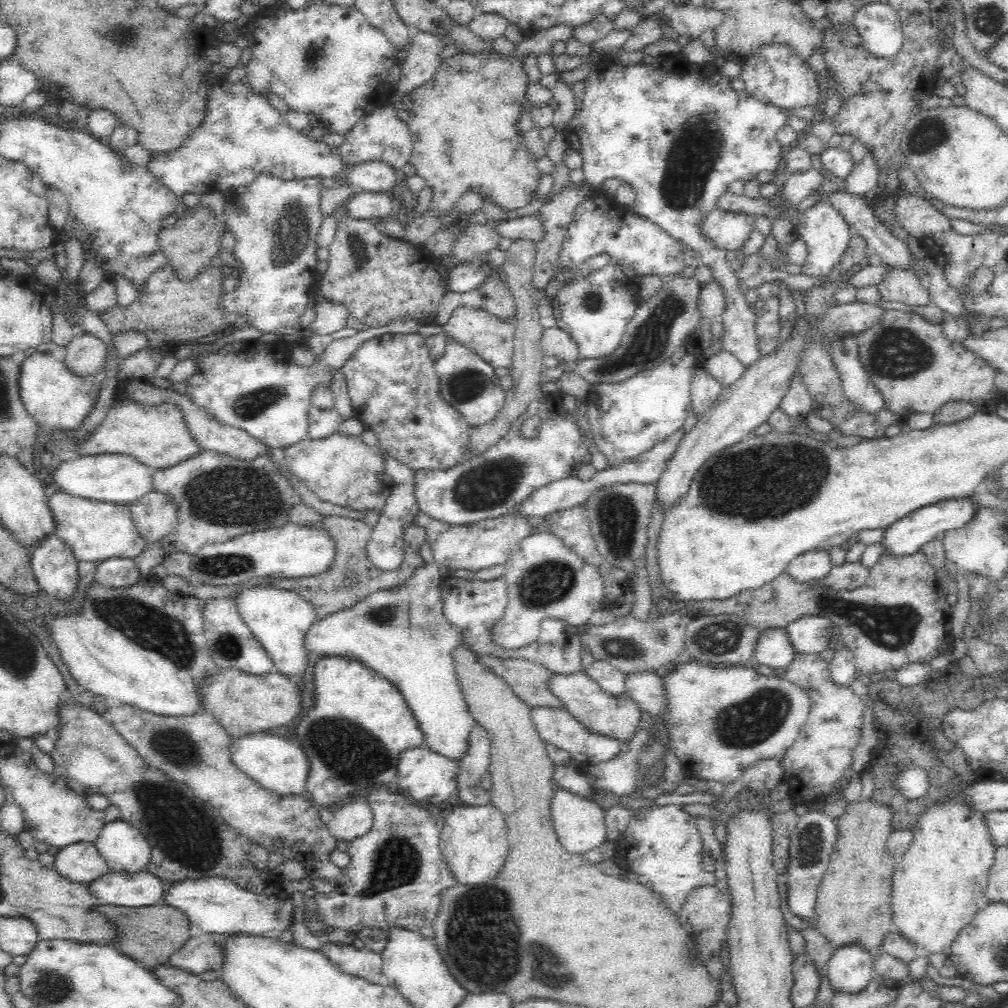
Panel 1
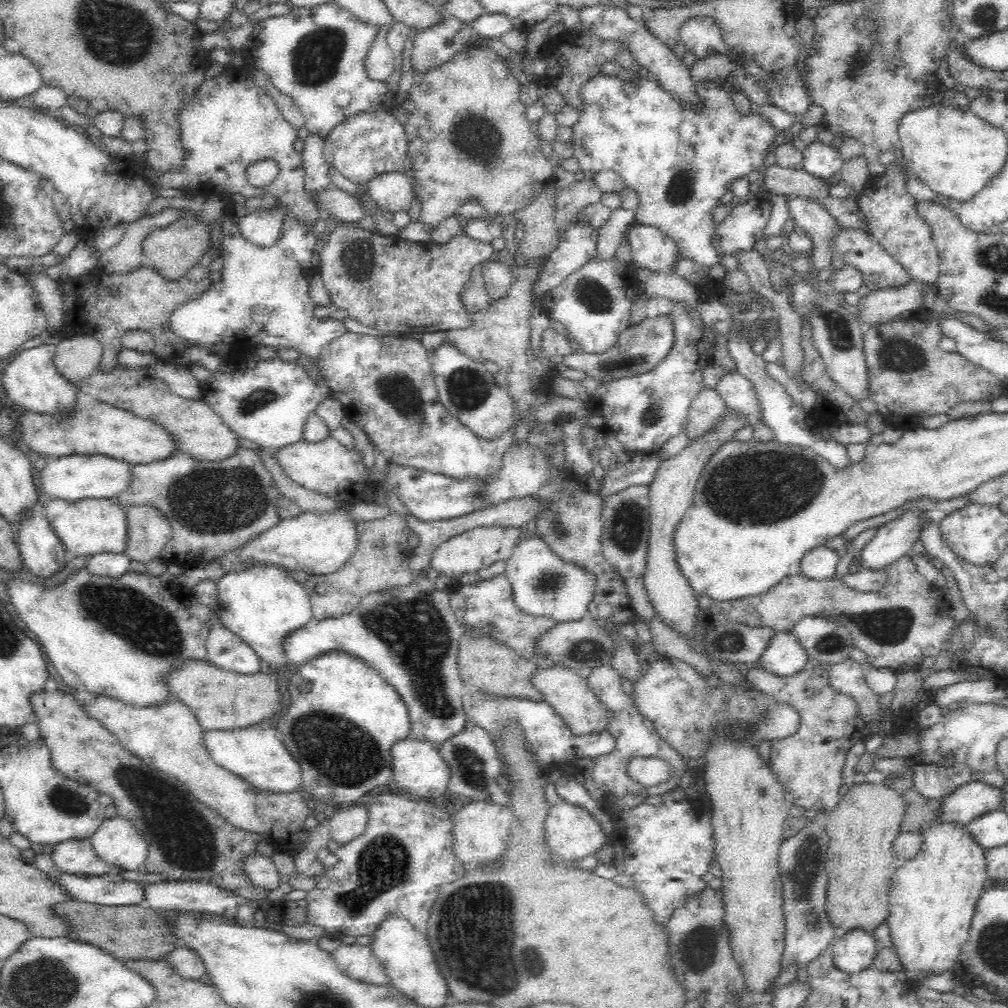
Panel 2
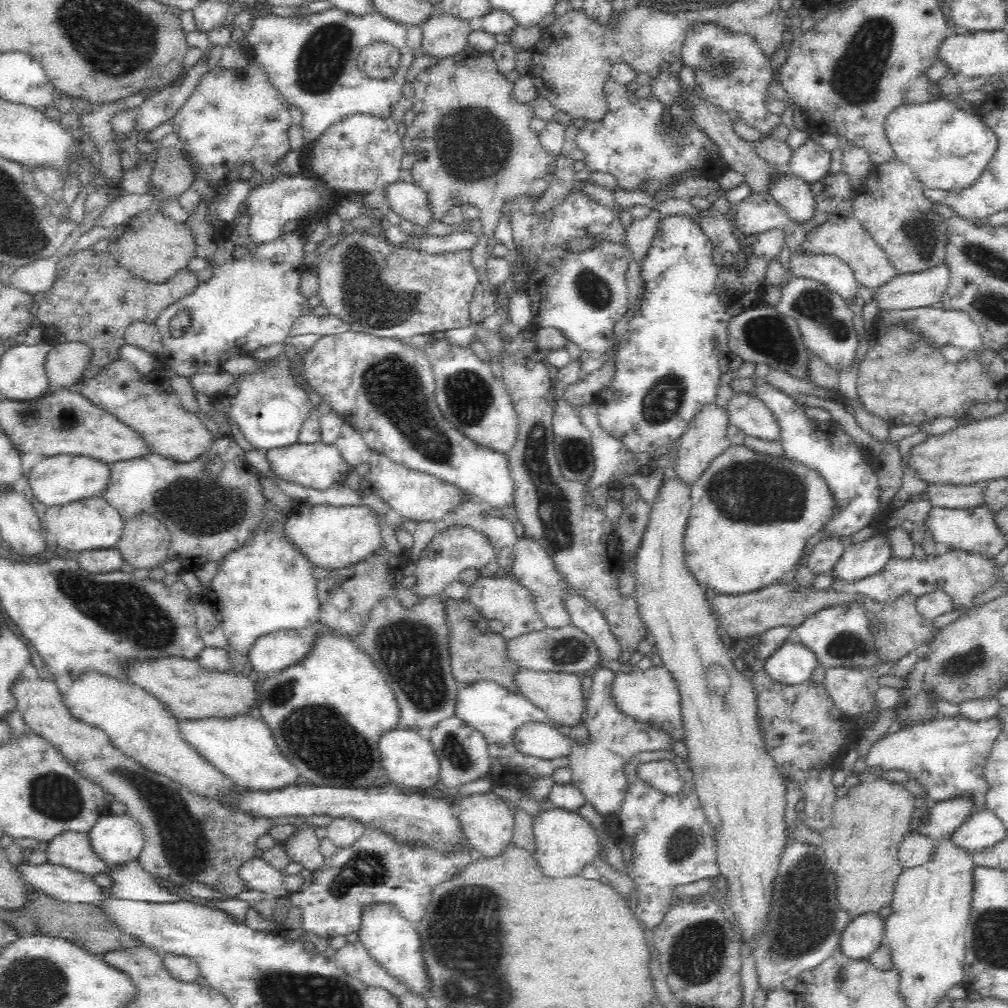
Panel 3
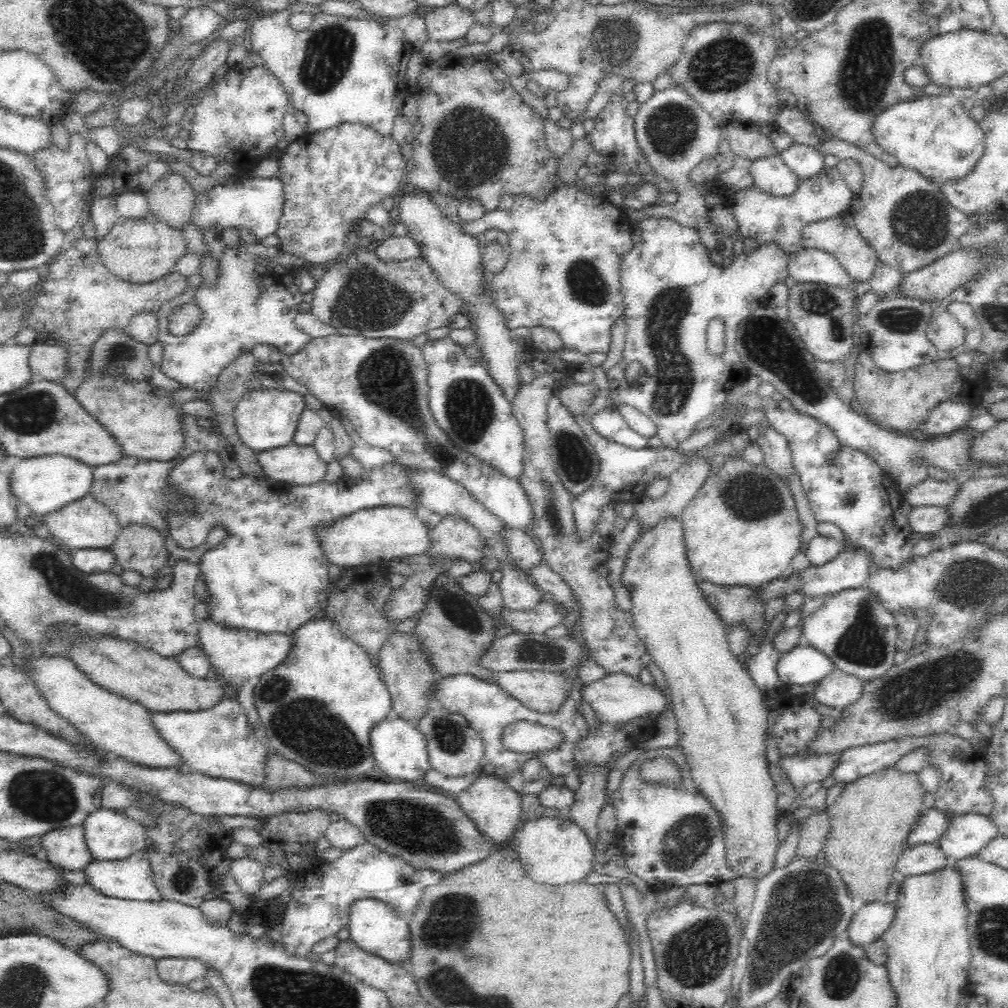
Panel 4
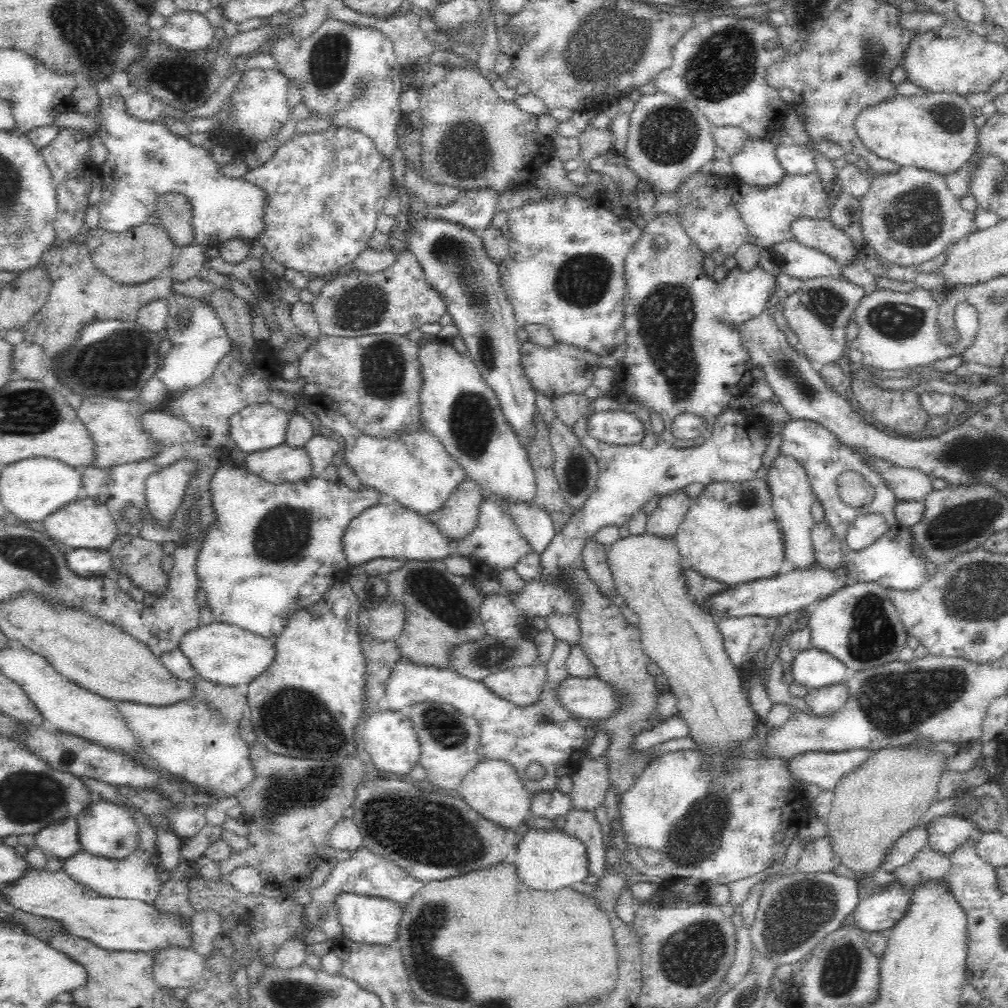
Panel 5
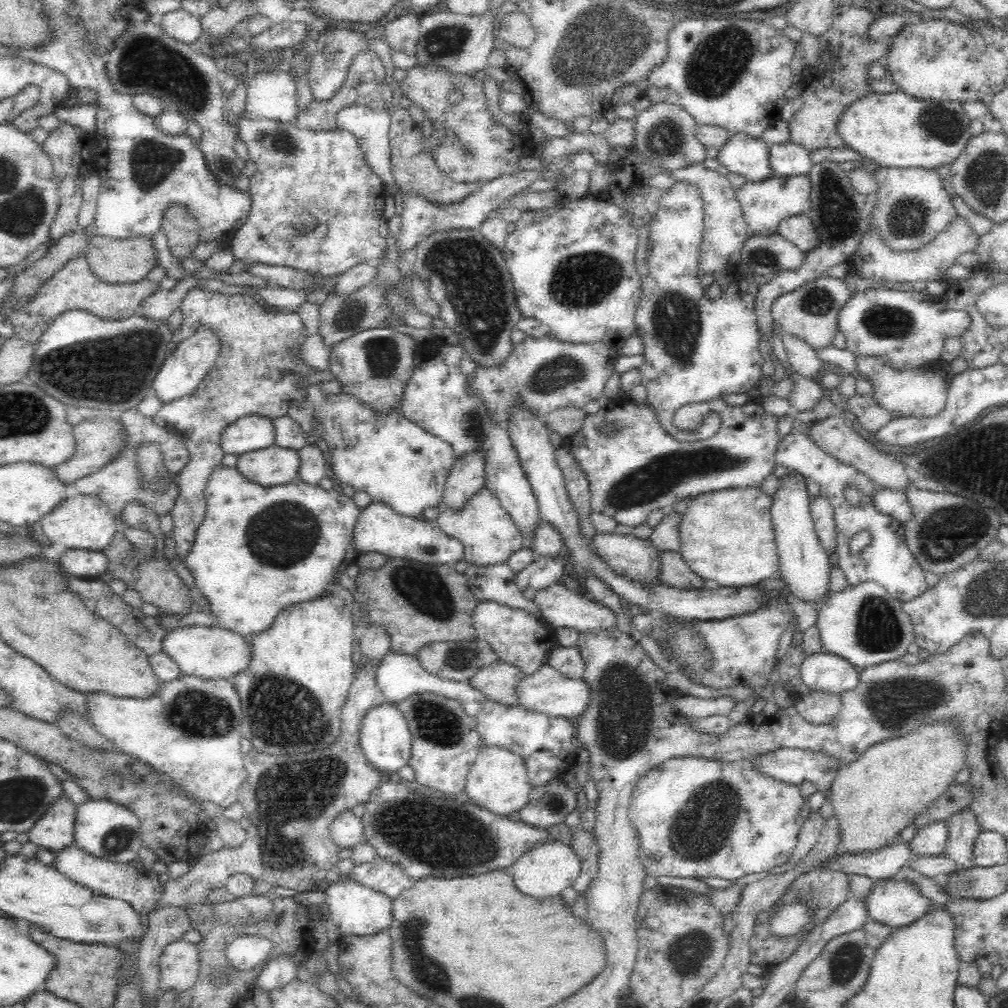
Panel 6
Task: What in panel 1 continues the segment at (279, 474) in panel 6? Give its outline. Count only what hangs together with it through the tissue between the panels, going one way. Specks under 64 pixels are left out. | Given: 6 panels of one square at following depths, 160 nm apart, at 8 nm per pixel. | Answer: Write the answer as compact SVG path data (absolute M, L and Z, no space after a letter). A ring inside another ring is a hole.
M334 433L326 438L304 439L296 444L284 447L285 464L304 486L312 490L320 500L331 502L340 506L347 506L360 512L375 512L380 515L384 512L386 500L394 488L392 477L386 473L386 458L389 454L384 447L378 445L368 445L362 440L360 435Z

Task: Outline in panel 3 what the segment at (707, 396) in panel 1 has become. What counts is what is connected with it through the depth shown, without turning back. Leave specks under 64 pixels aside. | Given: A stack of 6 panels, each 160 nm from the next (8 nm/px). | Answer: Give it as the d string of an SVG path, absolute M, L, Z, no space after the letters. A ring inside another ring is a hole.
M714 400L700 407L696 411L696 416L694 416L692 422L686 427L686 432L680 438L674 464L676 477L686 479L688 483L692 484L708 466L708 463L731 445L728 437L726 437L728 425L730 425L729 417L723 403Z

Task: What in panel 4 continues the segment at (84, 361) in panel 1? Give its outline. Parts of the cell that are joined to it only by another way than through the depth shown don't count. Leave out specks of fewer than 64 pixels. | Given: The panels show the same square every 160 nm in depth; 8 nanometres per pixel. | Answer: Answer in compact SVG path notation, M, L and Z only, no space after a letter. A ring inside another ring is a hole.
M34 343L30 352L30 369L36 381L60 383L68 374L68 349L58 344Z

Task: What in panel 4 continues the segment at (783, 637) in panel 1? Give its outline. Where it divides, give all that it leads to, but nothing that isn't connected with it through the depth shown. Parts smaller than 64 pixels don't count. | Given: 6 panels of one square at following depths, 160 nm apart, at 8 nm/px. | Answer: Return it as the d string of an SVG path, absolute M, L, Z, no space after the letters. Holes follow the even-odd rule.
M802 643L784 653L775 667L778 681L794 689L819 682L834 668L822 652Z

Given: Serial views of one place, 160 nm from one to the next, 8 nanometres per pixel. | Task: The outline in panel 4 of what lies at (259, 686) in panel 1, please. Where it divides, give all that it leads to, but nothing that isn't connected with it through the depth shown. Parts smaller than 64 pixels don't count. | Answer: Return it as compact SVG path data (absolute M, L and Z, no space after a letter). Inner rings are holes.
M96 638L96 639L79 639L79 644L76 646L75 650L71 653L70 660L80 669L85 670L85 672L95 681L101 684L103 688L109 688L111 692L117 692L117 694L122 694L126 696L126 698L132 699L134 702L142 703L145 707L148 707L153 712L198 712L198 710L210 710L210 708L214 708L216 704L220 704L224 698L226 698L226 690L228 690L229 686L224 686L226 683L221 679L214 677L211 680L208 678L197 678L196 676L191 676L189 672L187 672L184 667L182 667L182 663L178 662L174 657L162 657L153 651L146 650L146 648L142 649L142 646L136 645L132 642L127 641L118 641L118 639L114 638Z

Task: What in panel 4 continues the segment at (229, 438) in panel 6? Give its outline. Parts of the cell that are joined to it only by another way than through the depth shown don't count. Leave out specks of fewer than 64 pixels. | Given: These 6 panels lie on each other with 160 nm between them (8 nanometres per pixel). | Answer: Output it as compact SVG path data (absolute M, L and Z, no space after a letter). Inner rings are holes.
M282 387L248 389L236 402L233 418L239 439L257 453L280 448L293 442L293 436L306 408L304 396Z

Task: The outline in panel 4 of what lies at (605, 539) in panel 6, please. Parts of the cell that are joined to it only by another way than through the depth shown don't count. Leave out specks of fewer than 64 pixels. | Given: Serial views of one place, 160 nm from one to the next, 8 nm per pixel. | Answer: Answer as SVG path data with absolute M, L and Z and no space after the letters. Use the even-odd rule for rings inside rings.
M666 515L662 517L657 523L651 526L651 529L640 538L636 540L630 549L628 550L627 558L625 559L625 566L621 574L624 583L632 589L630 592L631 598L631 612L633 613L634 627L640 636L640 639L645 643L647 654L652 657L652 661L660 668L668 684L668 690L672 694L672 702L677 722L677 733L679 742L688 763L689 771L691 772L692 780L698 787L699 792L702 796L710 803L711 808L715 810L719 820L721 820L723 826L723 841L724 841L724 852L727 862L727 868L735 874L735 876L742 878L749 878L750 880L758 880L769 875L774 870L774 856L778 848L778 820L783 814L782 811L776 806L778 802L778 792L776 792L776 782L770 774L770 764L768 764L768 756L766 756L766 725L767 725L767 708L765 705L765 696L760 691L760 688L756 686L748 673L748 669L745 667L745 663L737 660L737 656L730 651L729 643L727 642L726 625L721 621L720 615L714 612L713 608L709 605L709 602L704 597L704 593L698 586L698 581L694 578L694 572L690 568L686 556L686 547L684 540L683 522L682 516L678 515Z

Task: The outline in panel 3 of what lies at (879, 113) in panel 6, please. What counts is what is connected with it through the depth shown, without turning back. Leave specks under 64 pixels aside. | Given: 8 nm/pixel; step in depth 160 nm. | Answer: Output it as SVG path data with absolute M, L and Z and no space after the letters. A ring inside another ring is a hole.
M944 98L899 106L888 114L886 128L896 159L908 165L924 187L952 193L974 187L1000 145L976 109L965 111Z

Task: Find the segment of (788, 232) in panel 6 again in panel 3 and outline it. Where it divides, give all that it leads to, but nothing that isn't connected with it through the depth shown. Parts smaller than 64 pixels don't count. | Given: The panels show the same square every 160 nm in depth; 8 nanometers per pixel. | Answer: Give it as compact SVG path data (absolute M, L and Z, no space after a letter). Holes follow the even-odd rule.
M850 185L850 196L841 204L836 206L833 219L824 222L818 230L812 230L806 234L801 244L802 252L814 254L826 254L837 256L855 273L857 282L874 292L882 284L887 284L892 277L898 275L894 266L890 264L885 252L878 246L878 243L870 236L870 233L856 221L853 214L853 207L856 204L857 196L854 194L855 186Z

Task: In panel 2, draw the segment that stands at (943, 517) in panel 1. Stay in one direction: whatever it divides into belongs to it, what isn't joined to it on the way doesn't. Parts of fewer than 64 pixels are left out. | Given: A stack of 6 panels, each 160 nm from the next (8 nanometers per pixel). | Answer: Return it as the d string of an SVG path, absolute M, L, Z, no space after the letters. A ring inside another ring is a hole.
M906 509L901 515L885 522L864 546L860 564L878 570L911 553L912 546L920 541L922 528L928 522L938 522L932 514L928 509Z

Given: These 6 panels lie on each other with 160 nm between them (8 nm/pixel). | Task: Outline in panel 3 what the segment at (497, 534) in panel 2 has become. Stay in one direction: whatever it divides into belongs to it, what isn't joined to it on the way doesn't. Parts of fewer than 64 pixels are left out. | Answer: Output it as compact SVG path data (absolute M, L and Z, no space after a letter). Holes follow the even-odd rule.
M460 525L452 526L446 532L436 533L436 536L424 548L422 556L416 563L414 572L416 585L412 587L412 591L416 591L420 598L438 595L448 585L455 584L454 580L459 578L460 572L470 570L470 568L480 570L480 568L484 568L488 562L494 559L494 547L492 547L492 543L488 541L484 532L468 525L463 527Z

